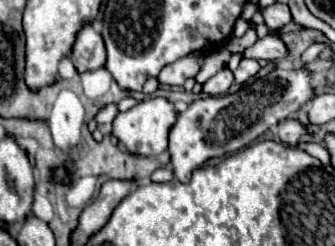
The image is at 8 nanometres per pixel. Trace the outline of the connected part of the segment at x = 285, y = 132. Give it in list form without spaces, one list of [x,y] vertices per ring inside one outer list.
[[[287,119],[287,121],[281,121],[279,123],[279,139],[285,143],[285,145],[295,145],[301,137],[301,133],[305,133],[305,129],[301,127],[299,121],[295,119]]]

